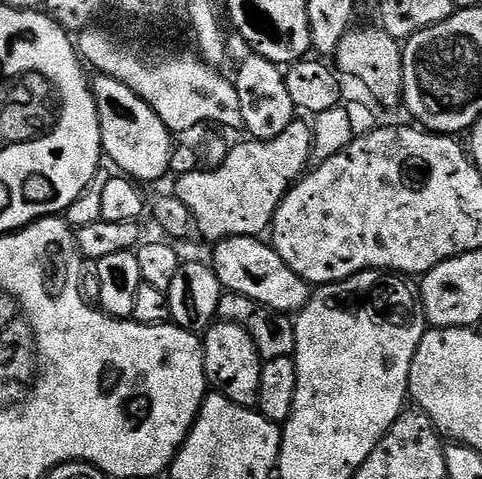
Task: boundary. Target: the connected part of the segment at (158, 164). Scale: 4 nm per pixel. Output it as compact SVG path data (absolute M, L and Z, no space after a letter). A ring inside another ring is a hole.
M97 74L91 84L94 101L98 105L103 154L112 158L113 165L120 170L117 172L141 184L152 183L164 174L168 175L174 142L172 143L173 136L166 133L162 117L158 117L158 113L154 113L154 109L150 109L150 105L146 105L146 101L138 97L138 93L134 93L134 89L114 77Z

